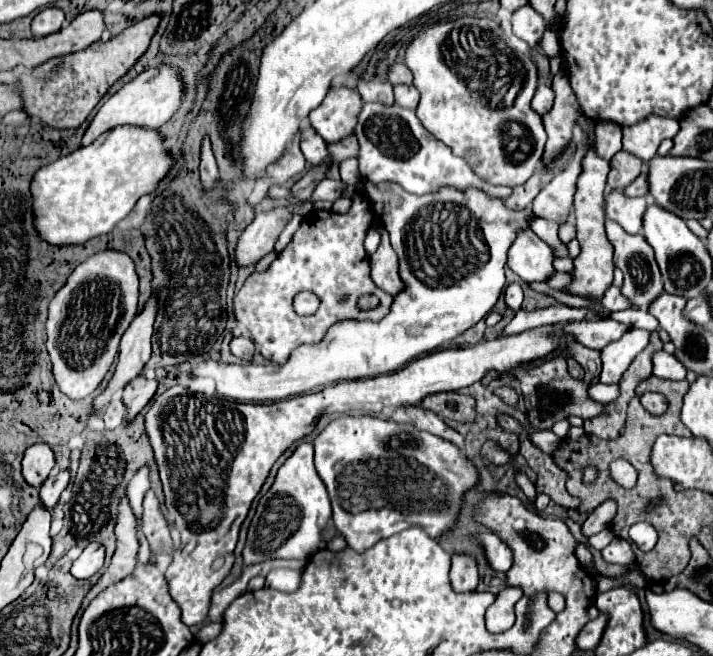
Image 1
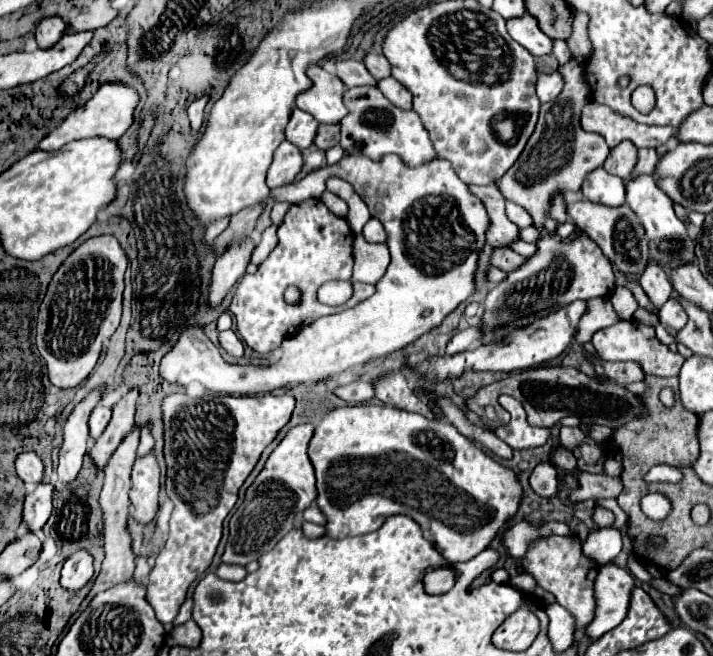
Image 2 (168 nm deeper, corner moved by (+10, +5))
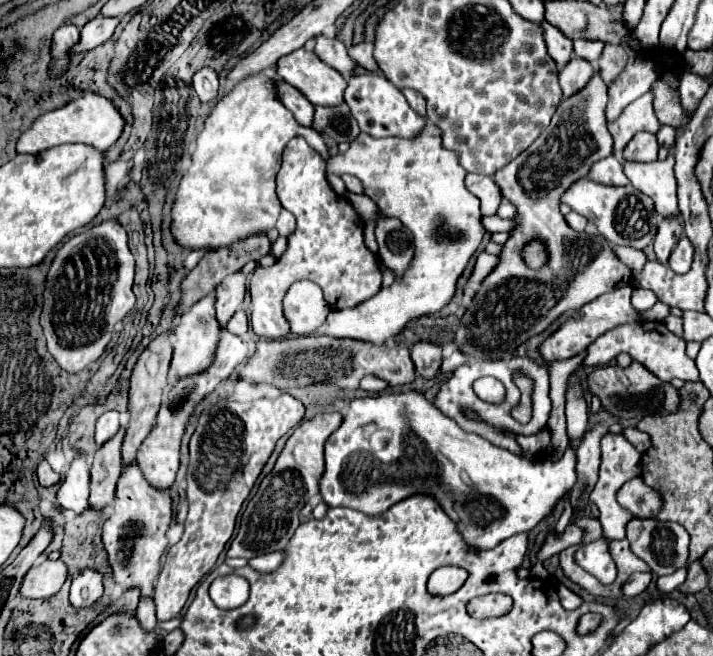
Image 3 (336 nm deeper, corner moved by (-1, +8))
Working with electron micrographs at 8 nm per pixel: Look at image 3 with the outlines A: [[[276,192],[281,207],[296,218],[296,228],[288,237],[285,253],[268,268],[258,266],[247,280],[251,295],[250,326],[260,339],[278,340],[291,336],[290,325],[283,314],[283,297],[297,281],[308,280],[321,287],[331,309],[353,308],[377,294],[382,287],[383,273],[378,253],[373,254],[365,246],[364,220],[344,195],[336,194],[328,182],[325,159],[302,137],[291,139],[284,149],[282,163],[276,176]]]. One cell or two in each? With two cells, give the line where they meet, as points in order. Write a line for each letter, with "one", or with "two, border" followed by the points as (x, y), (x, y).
A: one

